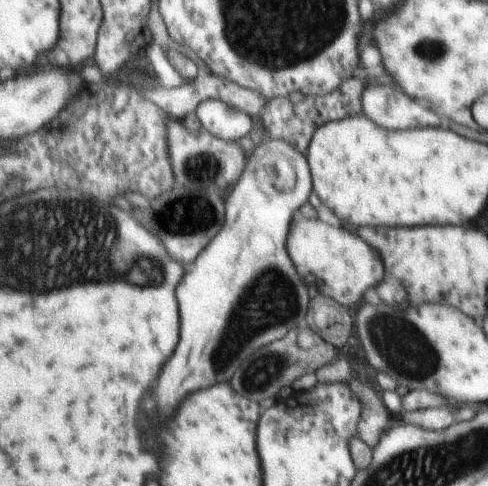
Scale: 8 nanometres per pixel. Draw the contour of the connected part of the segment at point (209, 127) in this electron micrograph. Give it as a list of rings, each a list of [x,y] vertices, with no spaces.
[[[209,99],[200,103],[196,109],[196,116],[202,128],[225,141],[239,141],[258,127],[258,122],[253,117],[219,99]]]

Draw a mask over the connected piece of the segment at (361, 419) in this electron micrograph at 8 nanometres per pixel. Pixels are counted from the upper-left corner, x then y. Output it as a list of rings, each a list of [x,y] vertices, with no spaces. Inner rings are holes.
[[[357,381],[351,382],[351,395],[358,401],[360,414],[356,421],[356,435],[359,435],[369,448],[375,447],[381,434],[387,428],[387,412],[379,400],[379,394],[371,386],[363,386]]]

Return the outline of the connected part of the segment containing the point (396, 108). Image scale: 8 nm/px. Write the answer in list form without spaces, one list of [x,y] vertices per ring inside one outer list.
[[[367,84],[361,92],[361,114],[387,130],[437,126],[437,116],[407,98],[401,90],[383,84]]]

